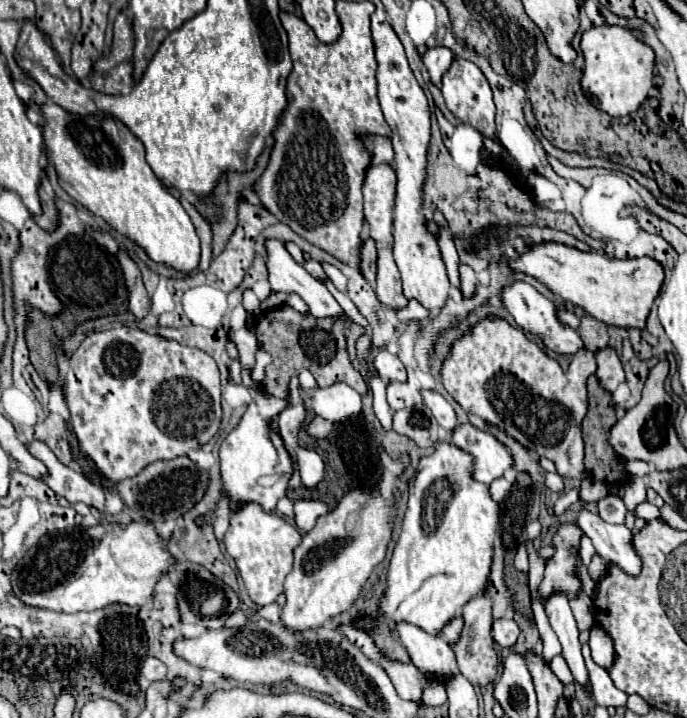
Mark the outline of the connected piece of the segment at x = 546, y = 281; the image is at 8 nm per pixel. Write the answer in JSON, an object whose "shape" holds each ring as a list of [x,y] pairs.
{"shape":[[[558,242],[530,244],[520,256],[506,258],[506,264],[514,272],[536,278],[550,292],[560,296],[564,302],[580,306],[592,318],[618,328],[646,326],[646,318],[664,280],[664,270],[652,258],[616,260],[598,252],[580,252]]]}

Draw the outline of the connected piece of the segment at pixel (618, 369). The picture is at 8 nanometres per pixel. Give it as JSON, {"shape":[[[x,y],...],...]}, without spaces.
{"shape":[[[606,348],[596,352],[596,360],[598,360],[598,372],[596,372],[598,384],[612,394],[618,388],[618,384],[624,382],[624,370],[620,358],[612,348]]]}

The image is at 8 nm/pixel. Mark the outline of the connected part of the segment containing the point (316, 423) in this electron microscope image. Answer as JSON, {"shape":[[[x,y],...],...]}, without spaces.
{"shape":[[[314,416],[312,422],[306,424],[306,432],[308,432],[310,436],[314,436],[314,438],[326,438],[326,436],[330,434],[332,426],[334,426],[332,422],[328,422],[328,420],[320,418],[320,416]]]}

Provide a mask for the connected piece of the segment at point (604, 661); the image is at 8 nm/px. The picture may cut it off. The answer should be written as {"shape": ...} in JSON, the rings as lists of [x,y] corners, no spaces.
{"shape":[[[598,626],[598,628],[592,628],[588,644],[590,644],[590,650],[592,650],[592,660],[602,668],[610,668],[610,664],[614,660],[612,638]]]}

